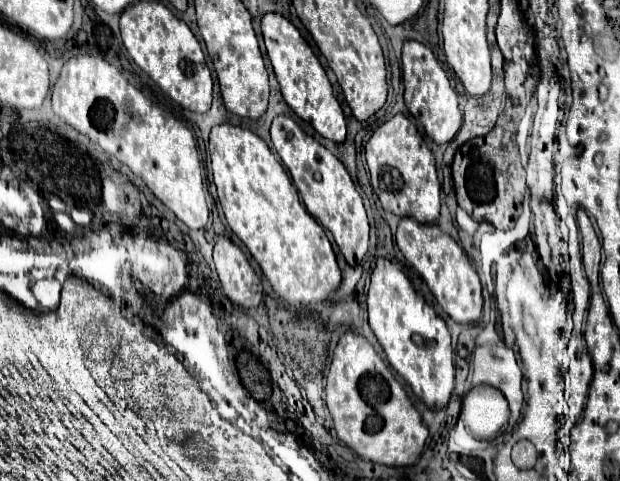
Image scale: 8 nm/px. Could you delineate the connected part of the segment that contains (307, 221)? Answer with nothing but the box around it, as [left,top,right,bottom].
[209,124,341,304]

